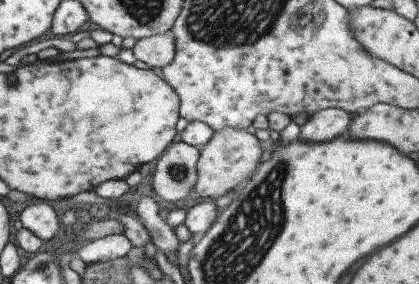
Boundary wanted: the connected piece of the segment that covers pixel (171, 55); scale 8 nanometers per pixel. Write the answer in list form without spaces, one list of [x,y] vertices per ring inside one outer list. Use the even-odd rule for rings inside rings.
[[[172,32],[141,39],[132,50],[138,61],[145,63],[150,68],[161,70],[170,65],[177,55],[177,46]]]

